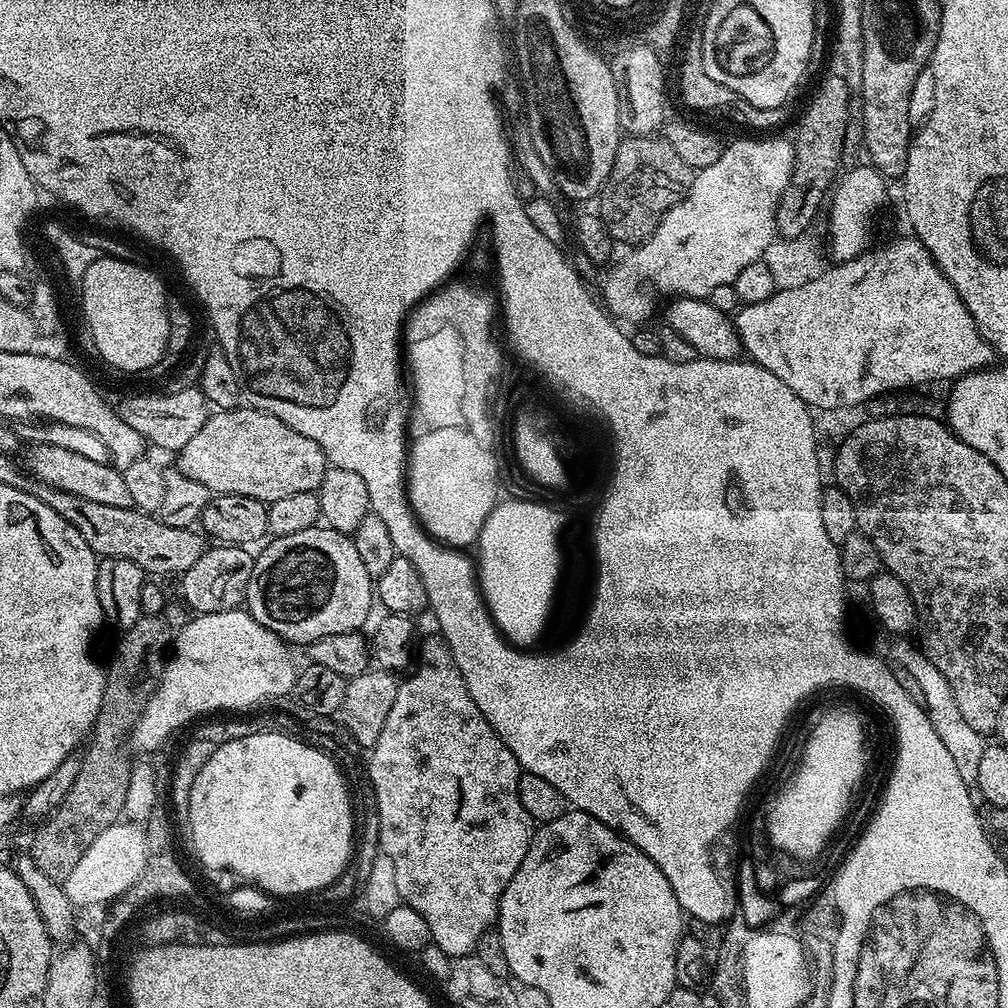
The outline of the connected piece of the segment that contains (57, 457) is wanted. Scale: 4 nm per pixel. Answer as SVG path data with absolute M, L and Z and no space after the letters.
M33 443L27 450L28 457L22 460L23 467L35 480L40 480L46 486L66 490L66 494L78 494L78 498L90 498L90 502L103 502L106 506L132 507L123 471L112 467L111 463L93 462L59 446Z

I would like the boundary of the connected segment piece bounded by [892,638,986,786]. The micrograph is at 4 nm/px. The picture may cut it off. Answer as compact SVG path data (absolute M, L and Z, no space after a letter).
M910 639L896 640L897 644L892 648L893 654L896 655L895 663L906 666L906 670L910 670L911 676L918 681L918 686L922 690L922 707L927 712L934 731L938 733L938 738L942 738L946 751L954 761L954 767L958 769L958 775L962 778L962 782L966 782L969 786L975 785L982 750L986 747L985 733L973 730L966 723L966 718L962 718L962 713L958 710L958 702L954 702L954 690L950 690L950 682L942 678L942 670L938 670L938 666L934 666L934 662L927 660L923 651L918 650L913 641L912 645L908 640Z

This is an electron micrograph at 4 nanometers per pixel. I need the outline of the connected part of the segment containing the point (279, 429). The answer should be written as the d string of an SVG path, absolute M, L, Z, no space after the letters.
M251 406L213 411L202 430L198 430L198 434L194 434L194 438L190 438L190 442L180 448L174 464L182 474L186 474L186 478L202 482L202 486L209 488L215 495L242 494L246 498L263 500L267 505L290 494L315 492L322 482L322 474L330 467L318 442L310 442L306 434L290 430L286 422Z

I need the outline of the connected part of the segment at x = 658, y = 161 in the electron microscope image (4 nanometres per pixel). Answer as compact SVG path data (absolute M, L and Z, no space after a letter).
M655 135L621 139L614 166L598 197L598 214L613 241L635 246L649 240L662 217L687 196L693 175L694 170L678 158L667 140Z

